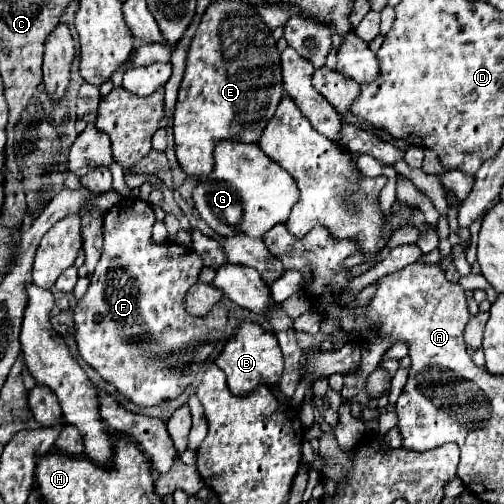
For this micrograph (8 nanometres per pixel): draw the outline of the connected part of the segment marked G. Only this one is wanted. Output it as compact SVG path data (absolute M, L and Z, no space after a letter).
M220 141L214 151L214 161L216 163L212 173L200 179L194 189L196 211L214 233L218 233L220 237L232 237L238 233L244 233L248 237L264 237L264 233L268 233L274 225L288 221L290 211L296 205L296 199L300 197L296 181L292 179L292 175L288 175L288 171L278 167L278 163L272 163L272 159L268 159L268 155L264 155L264 151L260 151L258 145Z

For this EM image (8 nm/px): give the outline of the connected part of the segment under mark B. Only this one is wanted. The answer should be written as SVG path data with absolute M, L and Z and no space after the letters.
M240 323L234 337L226 343L224 351L216 359L216 365L226 373L230 393L244 397L250 395L258 385L268 385L268 387L278 385L284 371L284 357L272 333L264 331L256 323Z

